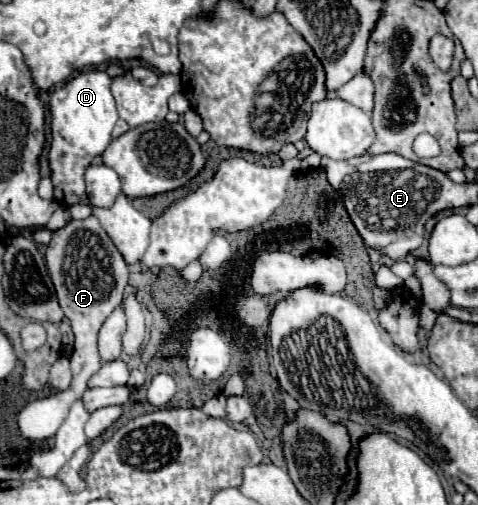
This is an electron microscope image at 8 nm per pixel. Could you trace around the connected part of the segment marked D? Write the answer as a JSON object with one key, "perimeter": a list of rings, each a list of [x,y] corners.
{"perimeter":[[[83,71],[63,87],[57,87],[49,97],[51,111],[51,147],[47,153],[53,195],[63,207],[77,203],[91,205],[85,191],[85,171],[95,157],[99,157],[111,143],[111,131],[117,123],[115,99],[111,95],[111,77],[105,71]]]}

